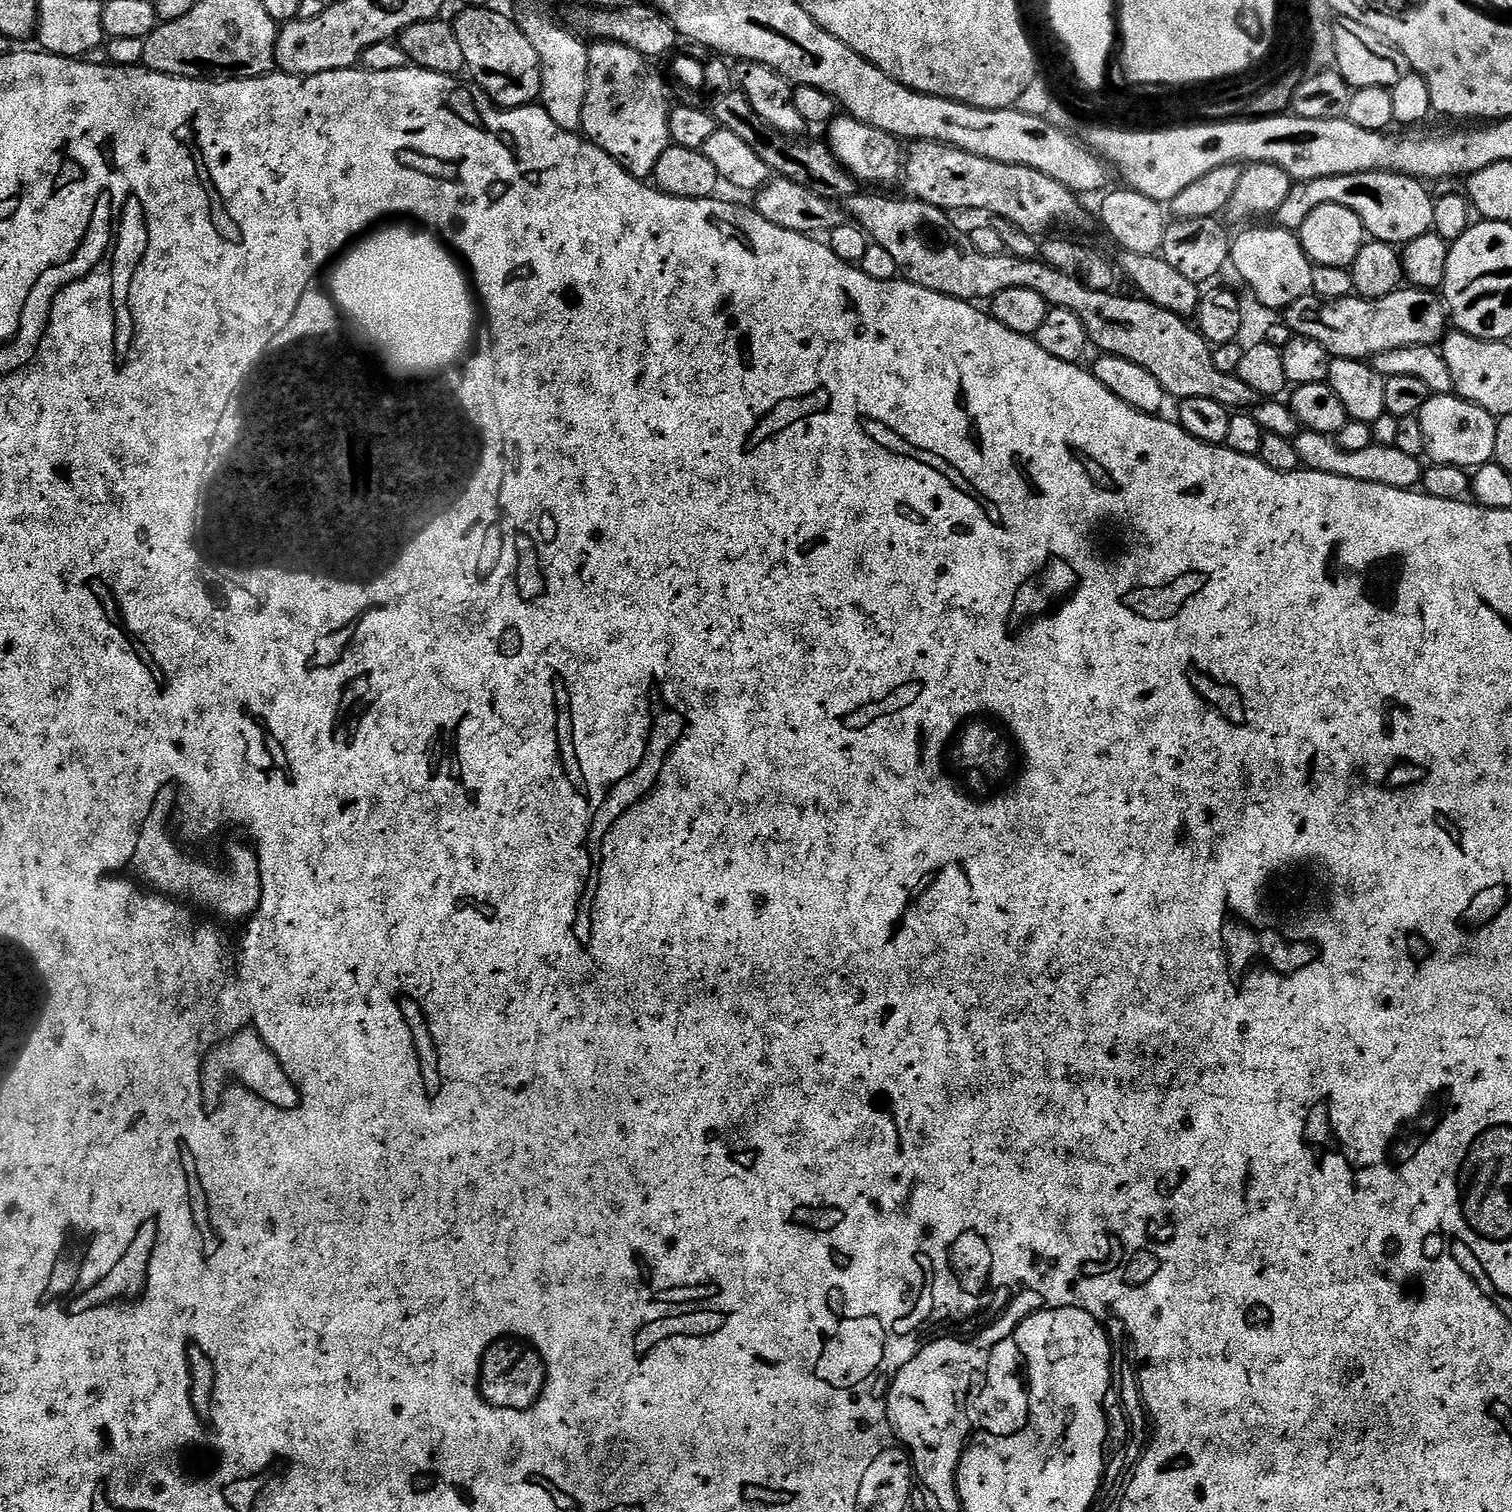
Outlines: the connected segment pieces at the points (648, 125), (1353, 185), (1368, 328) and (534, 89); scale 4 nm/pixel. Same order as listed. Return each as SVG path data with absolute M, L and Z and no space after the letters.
M613 40L596 42L588 49L590 78L586 102L582 102L583 135L610 158L614 158L636 180L647 181L658 158L672 144L668 126L668 92L664 80L651 68L649 57Z
M1359 172L1345 176L1331 176L1297 183L1290 190L1290 198L1282 202L1275 214L1279 227L1299 230L1302 222L1318 206L1333 204L1346 206L1362 218L1365 233L1371 239L1381 240L1383 244L1403 246L1433 231L1434 206L1433 193L1428 193L1429 185L1414 176L1403 176L1400 172Z
M1411 286L1401 287L1389 296L1377 300L1364 300L1358 295L1350 295L1345 300L1317 300L1309 294L1294 302L1289 308L1283 309L1283 323L1288 325L1293 336L1310 338L1318 342L1328 351L1329 357L1350 358L1351 360L1367 361L1369 358L1382 354L1386 350L1398 350L1406 346L1436 346L1443 341L1446 335L1446 308L1441 297L1436 292L1425 292L1423 288Z
M491 6L464 8L451 21L458 46L462 46L462 58L467 75L472 75L471 83L481 88L497 109L526 108L540 99L542 74L540 59L530 46L530 38L522 34L520 25L511 15L495 12Z

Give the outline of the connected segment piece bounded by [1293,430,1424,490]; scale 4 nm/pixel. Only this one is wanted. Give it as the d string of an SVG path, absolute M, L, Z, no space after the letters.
M1301 431L1293 441L1298 451L1301 465L1307 471L1338 474L1339 477L1352 478L1354 481L1373 482L1375 485L1394 486L1395 489L1413 489L1423 477L1421 461L1394 447L1372 445L1365 450L1343 451L1339 444L1329 436L1317 432Z

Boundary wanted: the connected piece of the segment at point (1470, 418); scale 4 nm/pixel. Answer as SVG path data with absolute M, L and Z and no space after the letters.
M1433 394L1426 406L1422 406L1419 418L1422 422L1422 435L1426 437L1424 456L1431 463L1458 466L1465 470L1475 470L1483 464L1493 463L1497 417L1482 410L1482 406L1474 406L1474 402L1463 400L1455 394Z

